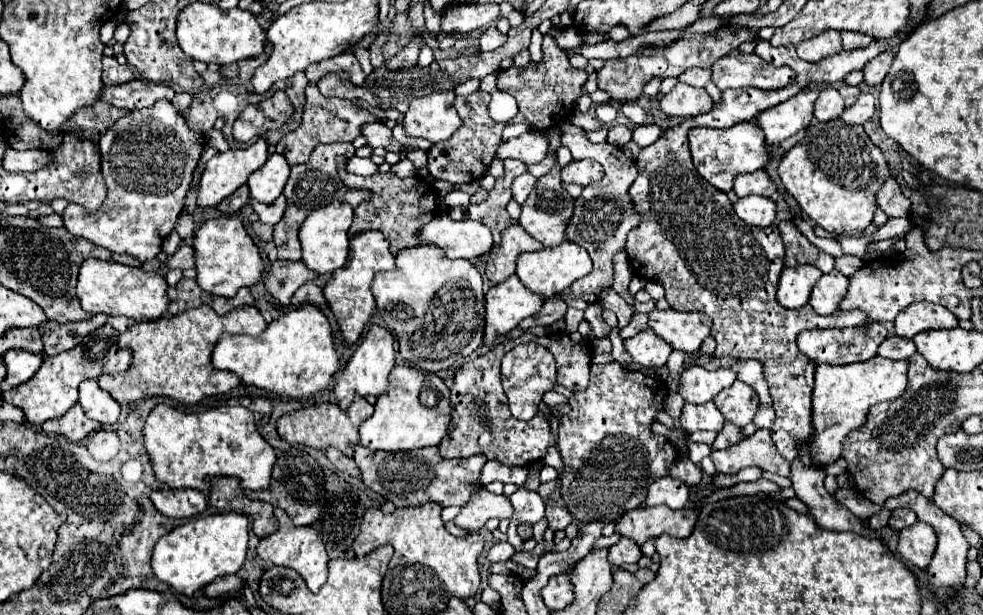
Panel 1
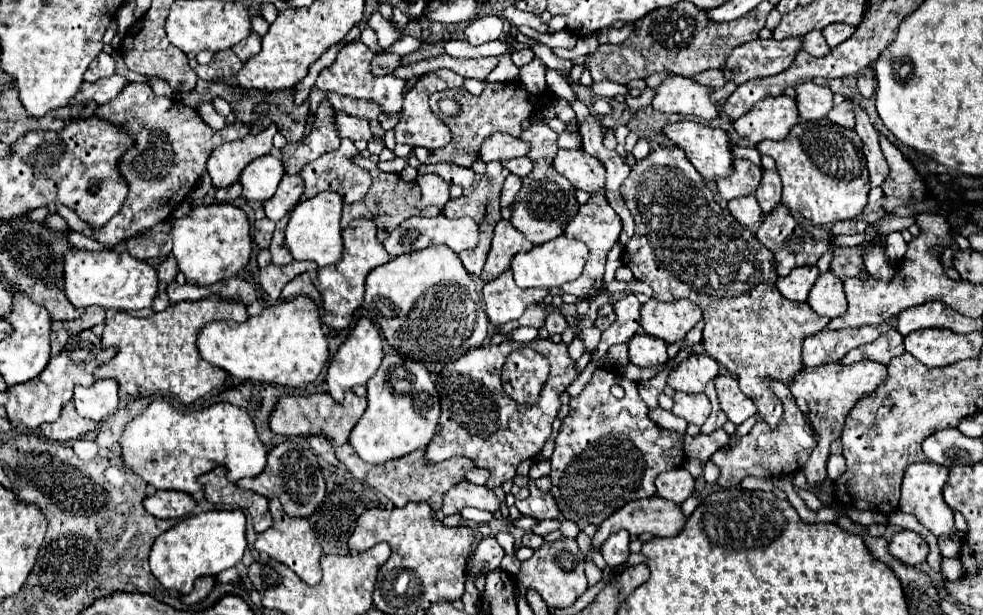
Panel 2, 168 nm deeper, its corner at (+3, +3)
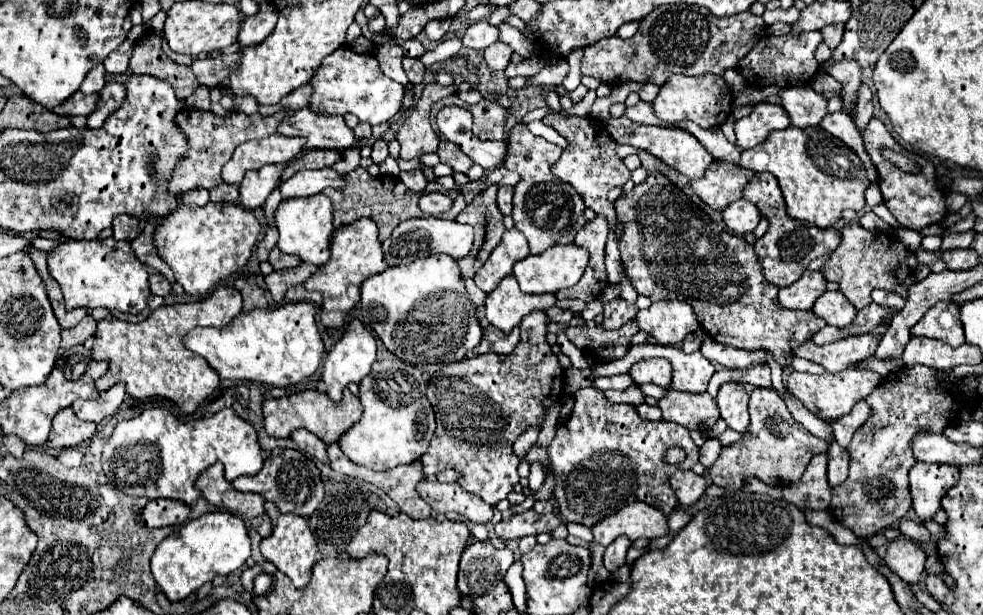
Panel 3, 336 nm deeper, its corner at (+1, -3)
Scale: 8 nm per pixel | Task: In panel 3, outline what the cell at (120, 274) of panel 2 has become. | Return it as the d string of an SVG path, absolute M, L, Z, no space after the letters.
M65 240L49 252L49 274L59 282L65 306L73 308L109 308L127 314L139 314L147 306L149 274L135 258L129 242L107 240Z

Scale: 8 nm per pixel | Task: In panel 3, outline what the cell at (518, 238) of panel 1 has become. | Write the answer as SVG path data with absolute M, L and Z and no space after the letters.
M511 228L503 234L499 246L491 252L489 260L483 264L483 268L475 274L473 280L483 292L493 292L497 284L511 274L513 264L527 256L529 256L529 246L525 236L519 230Z

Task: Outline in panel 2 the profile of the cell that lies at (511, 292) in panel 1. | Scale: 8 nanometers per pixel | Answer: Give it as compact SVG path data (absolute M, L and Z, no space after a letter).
M505 270L499 278L483 286L487 318L493 326L503 326L511 320L517 320L527 306L543 302L547 294L549 294L547 288L529 288L529 290L519 288L513 280L513 272Z

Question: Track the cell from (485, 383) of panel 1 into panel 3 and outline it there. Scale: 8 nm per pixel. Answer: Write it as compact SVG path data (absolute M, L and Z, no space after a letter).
M533 312L525 316L519 324L521 334L520 341L528 341L529 344L519 342L519 346L507 354L479 354L461 362L455 362L451 366L441 368L427 386L427 398L433 404L435 418L437 418L437 430L431 440L429 452L421 458L423 472L427 478L435 478L445 468L455 468L461 474L459 484L481 496L487 504L497 504L503 500L511 490L513 484L519 482L517 466L519 458L511 450L513 442L531 426L539 426L545 420L547 410L559 400L563 392L563 368L557 360L557 356L551 352L551 346L545 342L547 334L547 322L550 322L543 312Z

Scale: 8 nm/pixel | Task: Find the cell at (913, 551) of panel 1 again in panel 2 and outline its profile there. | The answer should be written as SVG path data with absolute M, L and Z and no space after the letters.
M899 530L889 542L889 552L907 566L919 566L921 562L925 562L929 546L917 532Z

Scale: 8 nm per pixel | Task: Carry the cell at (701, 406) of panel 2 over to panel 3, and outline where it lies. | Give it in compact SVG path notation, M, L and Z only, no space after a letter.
M673 388L667 390L665 398L659 402L663 418L681 424L689 430L709 430L719 420L719 408L715 400L705 394L687 394Z

